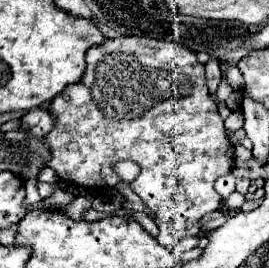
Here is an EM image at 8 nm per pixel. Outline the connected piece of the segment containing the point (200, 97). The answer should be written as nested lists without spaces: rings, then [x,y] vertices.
[[[146,36],[106,40],[102,46],[86,52],[86,72],[82,82],[66,86],[64,92],[52,100],[50,112],[56,116],[56,124],[52,132],[46,134],[46,142],[52,150],[48,166],[58,178],[84,188],[112,188],[122,182],[112,166],[118,160],[136,162],[140,174],[130,186],[156,214],[156,224],[160,228],[158,242],[164,248],[170,250],[176,240],[198,234],[200,218],[220,206],[222,196],[214,190],[214,182],[232,170],[234,146],[226,140],[224,120],[206,88],[204,66],[196,62],[192,50]]]

